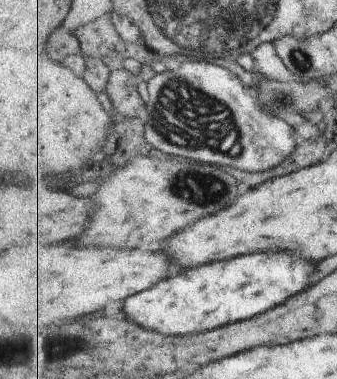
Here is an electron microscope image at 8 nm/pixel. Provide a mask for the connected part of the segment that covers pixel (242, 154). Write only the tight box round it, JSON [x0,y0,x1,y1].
[146,58,299,172]

